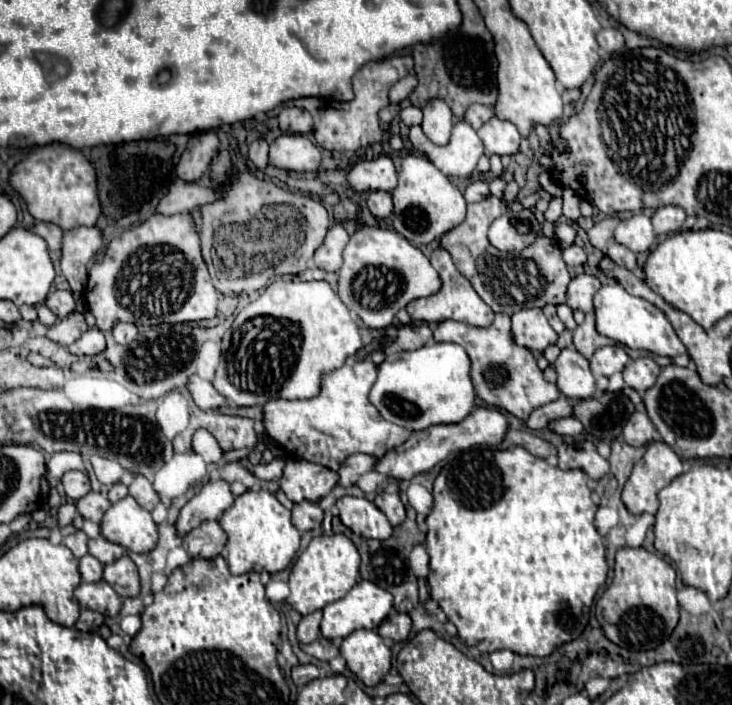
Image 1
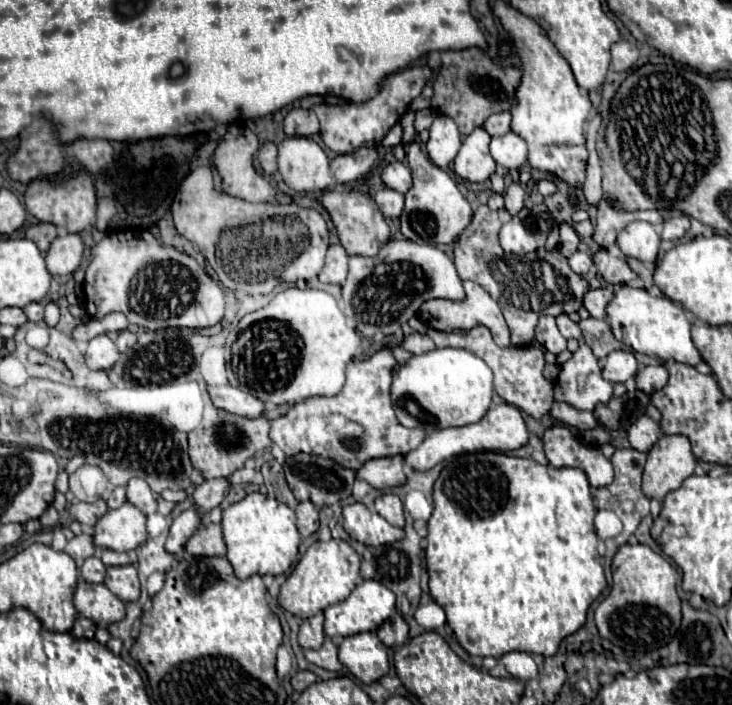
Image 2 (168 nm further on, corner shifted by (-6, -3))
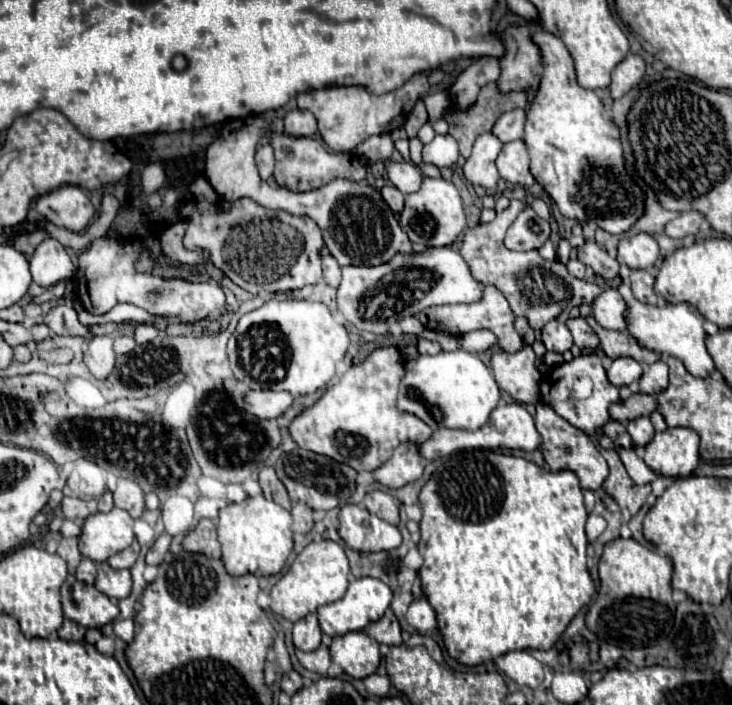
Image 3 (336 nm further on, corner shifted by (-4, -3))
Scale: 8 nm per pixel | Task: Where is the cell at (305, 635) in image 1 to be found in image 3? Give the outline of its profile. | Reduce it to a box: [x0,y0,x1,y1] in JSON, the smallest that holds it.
[293,613,321,651]

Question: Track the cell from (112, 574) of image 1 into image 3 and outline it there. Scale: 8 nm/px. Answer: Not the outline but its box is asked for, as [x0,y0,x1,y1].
[95,563,133,601]

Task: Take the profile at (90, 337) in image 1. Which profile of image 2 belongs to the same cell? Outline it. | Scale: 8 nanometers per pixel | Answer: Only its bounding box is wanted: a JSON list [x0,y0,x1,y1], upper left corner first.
[85,335,119,371]

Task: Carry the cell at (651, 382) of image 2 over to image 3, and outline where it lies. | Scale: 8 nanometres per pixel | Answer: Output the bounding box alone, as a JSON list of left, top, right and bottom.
[639,361,667,395]

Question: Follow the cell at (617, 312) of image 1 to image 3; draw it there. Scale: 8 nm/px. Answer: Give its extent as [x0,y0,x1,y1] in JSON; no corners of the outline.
[619,283,715,377]

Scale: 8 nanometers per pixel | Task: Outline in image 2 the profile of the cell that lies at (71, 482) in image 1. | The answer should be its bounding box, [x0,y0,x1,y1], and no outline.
[69,463,107,503]

